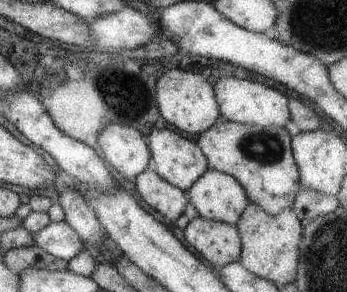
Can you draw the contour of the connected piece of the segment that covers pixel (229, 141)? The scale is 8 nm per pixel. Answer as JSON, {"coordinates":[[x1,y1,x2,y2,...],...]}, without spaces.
{"coordinates":[[218,119,208,130,199,134,197,144,205,153,209,169,233,176,249,201,268,215,276,215,294,203,301,183,286,128,260,127]]}

